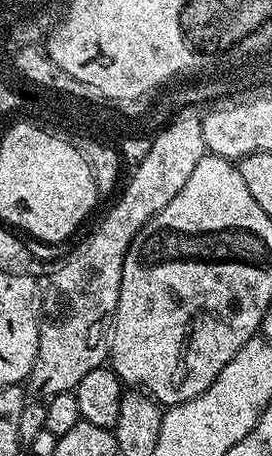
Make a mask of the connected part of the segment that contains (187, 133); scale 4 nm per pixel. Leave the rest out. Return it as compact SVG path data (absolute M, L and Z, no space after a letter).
M183 110L172 124L167 124L155 136L155 141L150 141L149 147L144 151L139 164L135 165L130 173L131 180L126 181L127 191L114 201L112 208L108 210L107 217L99 224L99 229L92 236L87 236L67 257L63 265L52 274L41 288L41 319L39 322L39 349L35 365L29 377L32 397L50 398L57 394L74 392L77 382L89 374L89 370L97 370L104 367L109 356L108 332L115 319L117 302L121 294L121 270L125 262L125 254L137 238L137 234L185 186L189 174L193 174L197 162L207 152L205 146L205 134L203 133L203 117L198 111Z

